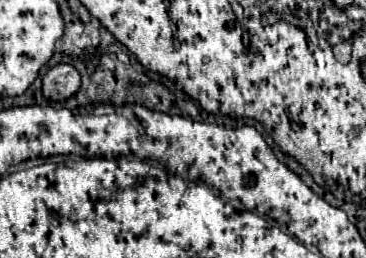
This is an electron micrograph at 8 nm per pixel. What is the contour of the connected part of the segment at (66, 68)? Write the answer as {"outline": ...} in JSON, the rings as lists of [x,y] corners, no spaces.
{"outline":[[[59,63],[43,77],[43,95],[49,101],[67,101],[81,87],[81,75],[73,65]]]}

